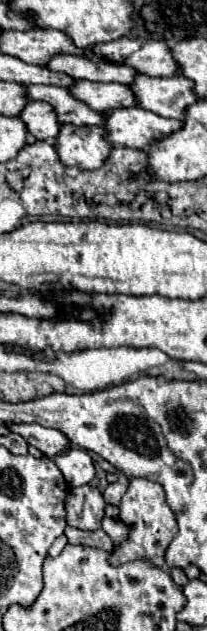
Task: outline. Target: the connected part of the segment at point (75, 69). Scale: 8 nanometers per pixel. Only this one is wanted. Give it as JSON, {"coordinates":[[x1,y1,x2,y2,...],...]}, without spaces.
{"coordinates":[[57,55,51,59,51,71,61,71,71,75,73,79,87,79,87,81,115,81,131,85,135,77,139,75,129,65,111,63,97,57,85,57,85,55]]}

